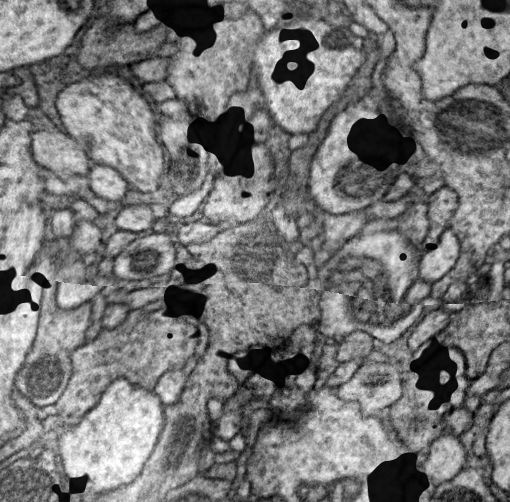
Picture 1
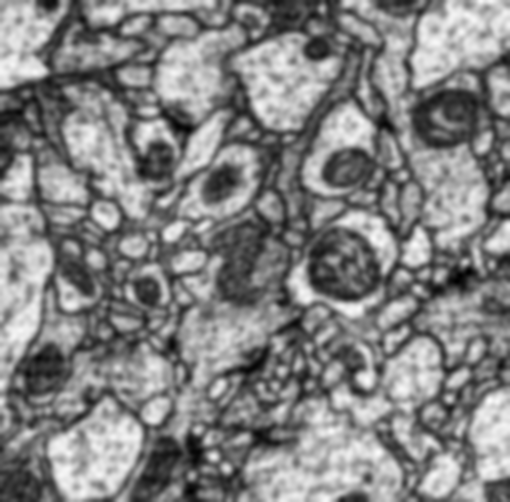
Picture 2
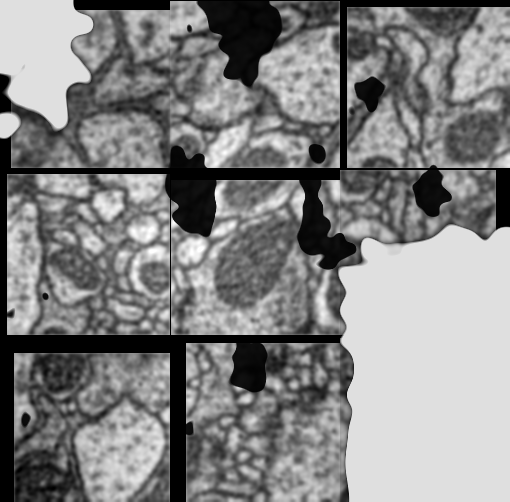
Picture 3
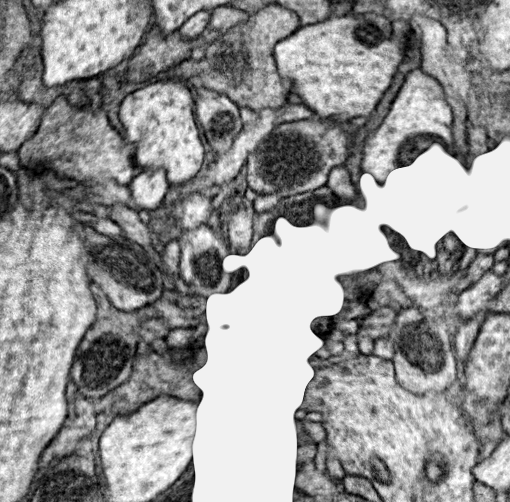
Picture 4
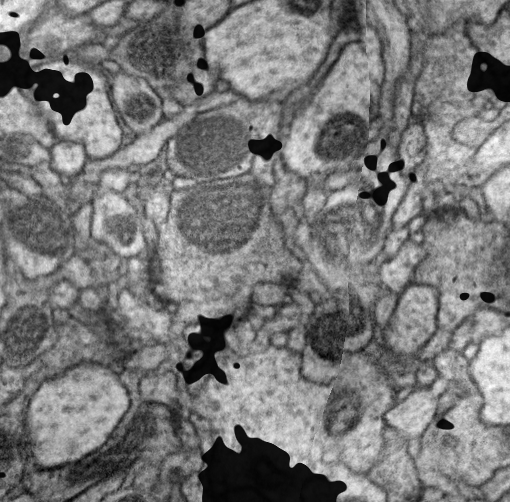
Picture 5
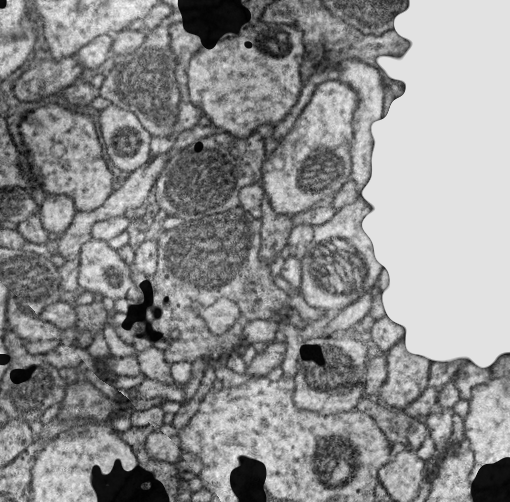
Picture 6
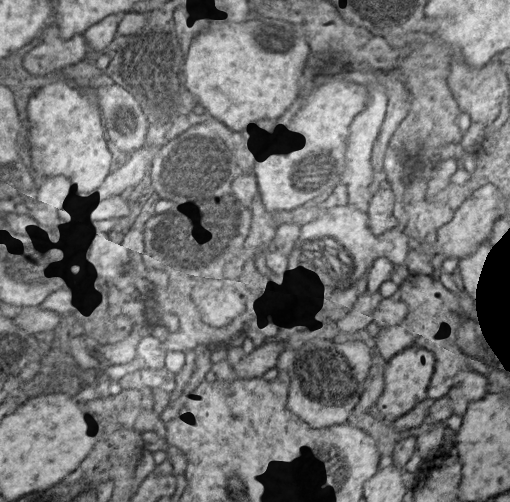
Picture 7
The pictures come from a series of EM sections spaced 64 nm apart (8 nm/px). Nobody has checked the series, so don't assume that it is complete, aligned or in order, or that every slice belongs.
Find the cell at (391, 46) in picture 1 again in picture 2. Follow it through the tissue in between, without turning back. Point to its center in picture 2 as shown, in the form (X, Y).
(374, 107)

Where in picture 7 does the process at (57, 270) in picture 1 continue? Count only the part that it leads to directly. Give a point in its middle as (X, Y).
(27, 271)

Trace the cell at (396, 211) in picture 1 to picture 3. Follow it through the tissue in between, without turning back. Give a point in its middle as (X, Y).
(371, 208)

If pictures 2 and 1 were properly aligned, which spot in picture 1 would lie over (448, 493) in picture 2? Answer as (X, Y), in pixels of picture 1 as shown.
(448, 479)

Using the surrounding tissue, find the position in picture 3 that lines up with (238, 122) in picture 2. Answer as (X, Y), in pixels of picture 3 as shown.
(270, 117)

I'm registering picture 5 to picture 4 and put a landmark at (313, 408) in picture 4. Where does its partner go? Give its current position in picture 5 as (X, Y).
(208, 413)

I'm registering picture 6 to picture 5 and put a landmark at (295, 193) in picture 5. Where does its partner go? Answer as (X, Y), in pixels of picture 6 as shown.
(282, 227)

